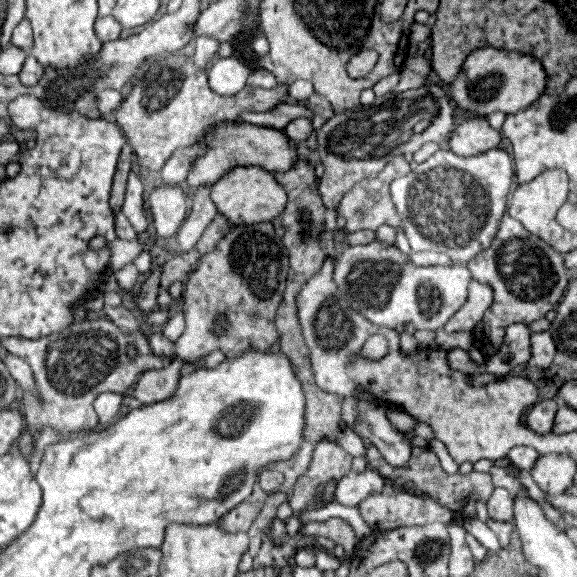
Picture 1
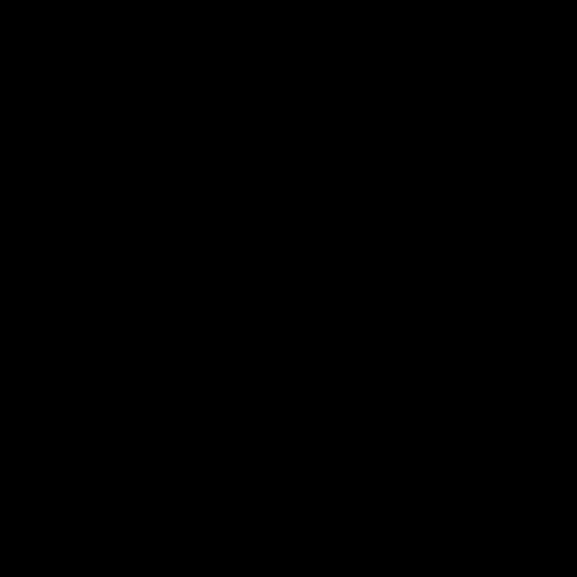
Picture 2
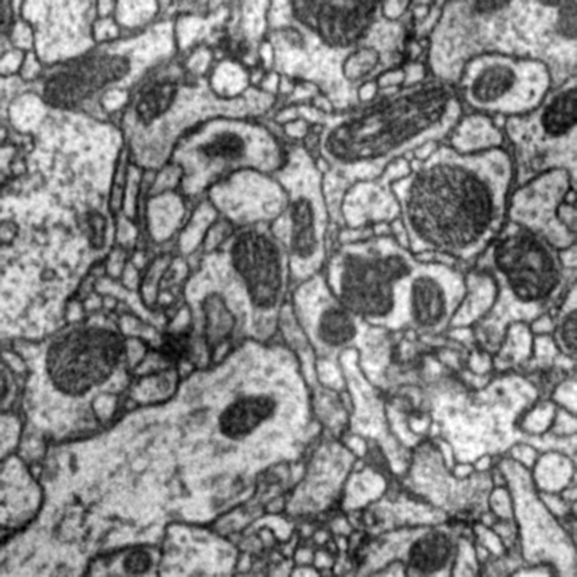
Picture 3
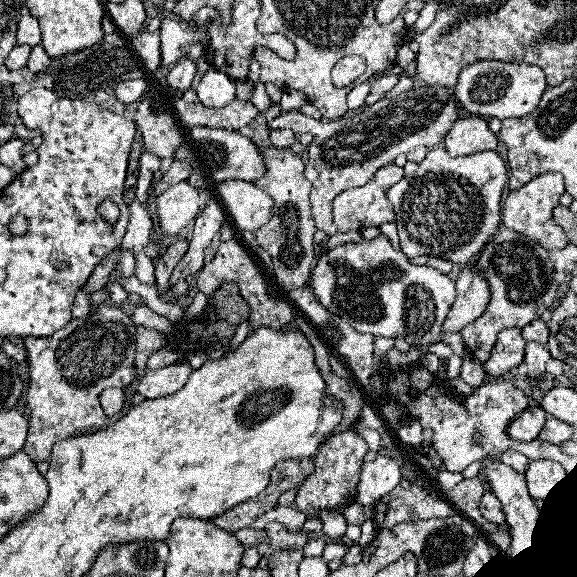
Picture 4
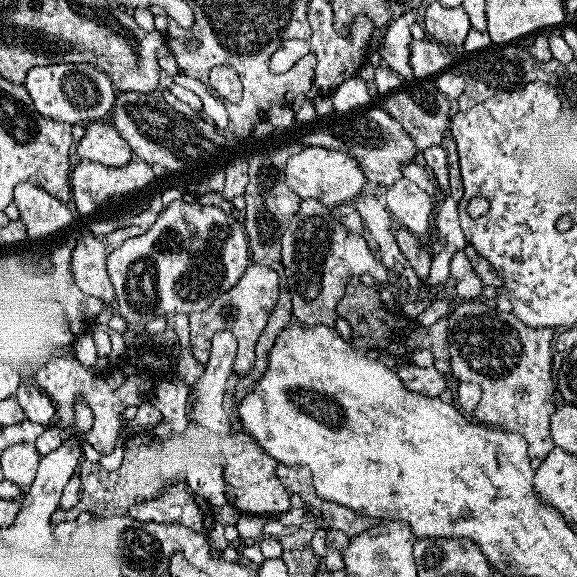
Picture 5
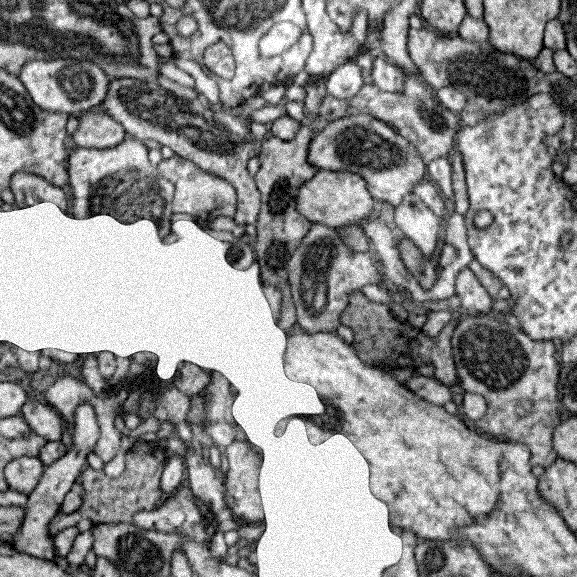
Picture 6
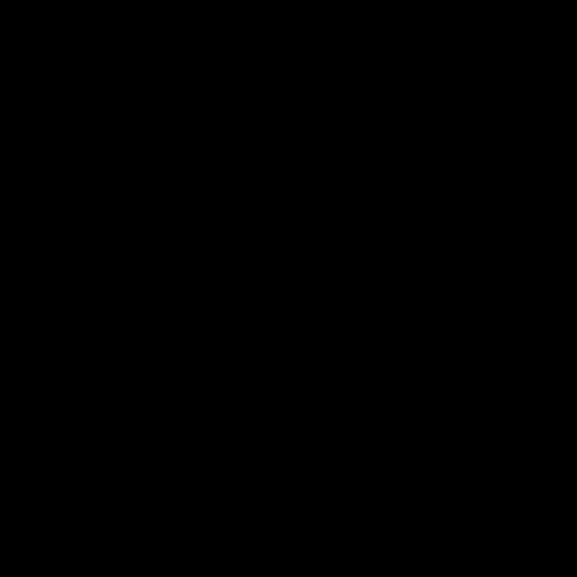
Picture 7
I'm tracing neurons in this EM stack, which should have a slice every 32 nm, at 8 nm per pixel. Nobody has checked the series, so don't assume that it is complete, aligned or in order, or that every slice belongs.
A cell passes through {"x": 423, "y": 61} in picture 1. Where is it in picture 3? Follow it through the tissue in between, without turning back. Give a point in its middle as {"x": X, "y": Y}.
{"x": 415, "y": 72}

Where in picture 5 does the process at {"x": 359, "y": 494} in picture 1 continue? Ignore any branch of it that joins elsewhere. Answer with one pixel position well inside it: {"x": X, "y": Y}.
{"x": 204, "y": 479}

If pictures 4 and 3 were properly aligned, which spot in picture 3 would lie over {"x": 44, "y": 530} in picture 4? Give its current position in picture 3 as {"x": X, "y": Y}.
{"x": 38, "y": 534}

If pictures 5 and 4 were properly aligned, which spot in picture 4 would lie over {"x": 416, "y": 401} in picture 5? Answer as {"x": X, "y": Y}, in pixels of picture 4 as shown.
{"x": 167, "y": 402}

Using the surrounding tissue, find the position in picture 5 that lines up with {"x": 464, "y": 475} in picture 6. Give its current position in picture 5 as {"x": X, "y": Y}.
{"x": 461, "y": 468}

